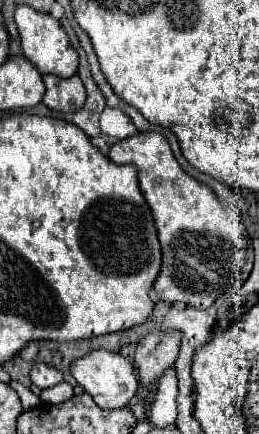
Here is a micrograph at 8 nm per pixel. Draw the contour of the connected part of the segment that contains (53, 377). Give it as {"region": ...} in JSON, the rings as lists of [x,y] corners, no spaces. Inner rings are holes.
{"region":[[[35,363],[31,367],[31,381],[33,385],[37,385],[39,389],[49,389],[49,387],[55,387],[63,381],[63,375],[61,371],[57,371],[55,367],[49,367],[45,363]]]}

